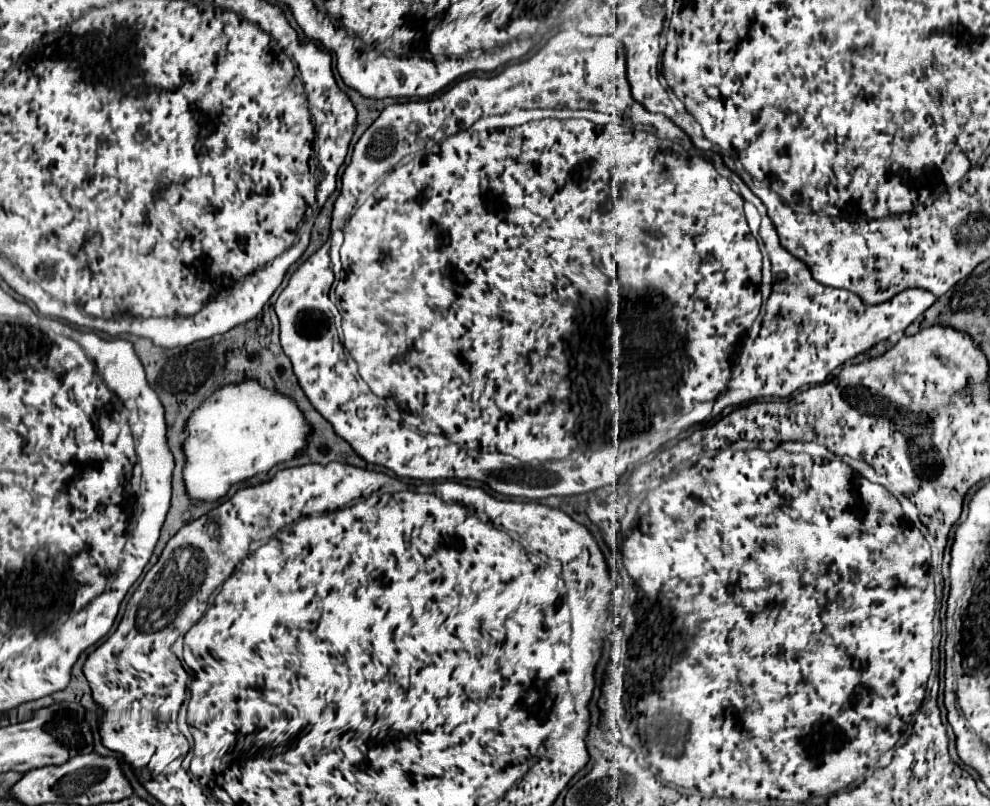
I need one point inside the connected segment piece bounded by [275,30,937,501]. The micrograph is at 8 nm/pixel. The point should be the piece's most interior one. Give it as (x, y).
(489, 334)

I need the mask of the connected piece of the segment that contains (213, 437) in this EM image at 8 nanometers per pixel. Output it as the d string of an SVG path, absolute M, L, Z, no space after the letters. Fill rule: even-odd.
M245 380L243 384L231 384L221 390L217 390L211 398L207 398L187 420L187 440L183 444L185 450L185 482L187 492L197 500L217 500L227 494L229 486L233 482L247 480L259 472L271 470L275 464L291 460L297 450L307 446L307 436L311 428L307 426L301 410L295 406L295 402L283 394L277 394L275 390L261 388L255 380Z

